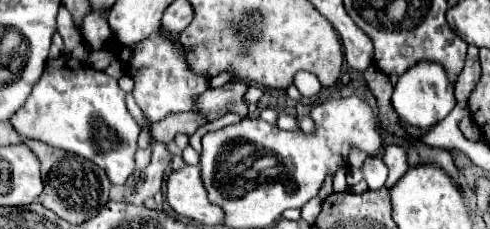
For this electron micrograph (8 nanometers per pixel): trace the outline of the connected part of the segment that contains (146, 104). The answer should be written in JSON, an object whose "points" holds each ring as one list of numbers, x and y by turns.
{"points":[[154,33,152,37,144,39,140,45,126,49,126,53,128,57,122,57,122,59,126,61,124,65,126,71,134,79,132,95,150,121,160,121,168,113,194,109,192,97,206,89,206,77,192,73,186,65,184,53,178,47,174,47,166,37,162,37,160,33]]}

